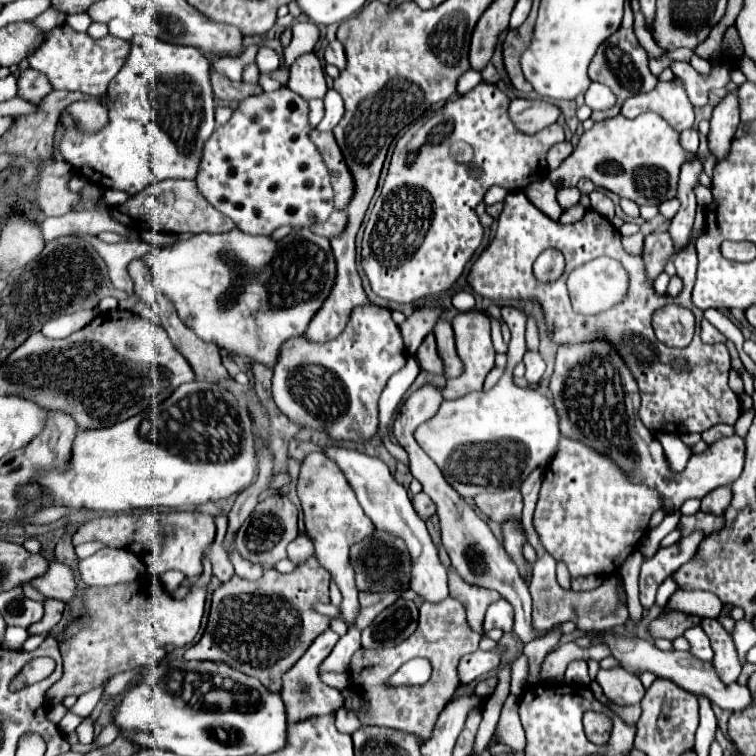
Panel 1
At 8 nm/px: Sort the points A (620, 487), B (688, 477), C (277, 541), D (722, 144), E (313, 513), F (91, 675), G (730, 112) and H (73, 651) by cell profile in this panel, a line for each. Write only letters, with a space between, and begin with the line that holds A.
A
B
C
D G
E
F H

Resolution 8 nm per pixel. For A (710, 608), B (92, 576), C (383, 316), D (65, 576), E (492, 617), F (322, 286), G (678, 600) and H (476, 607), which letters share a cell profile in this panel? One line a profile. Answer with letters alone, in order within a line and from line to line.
A G
B
C
D
E
F
H

